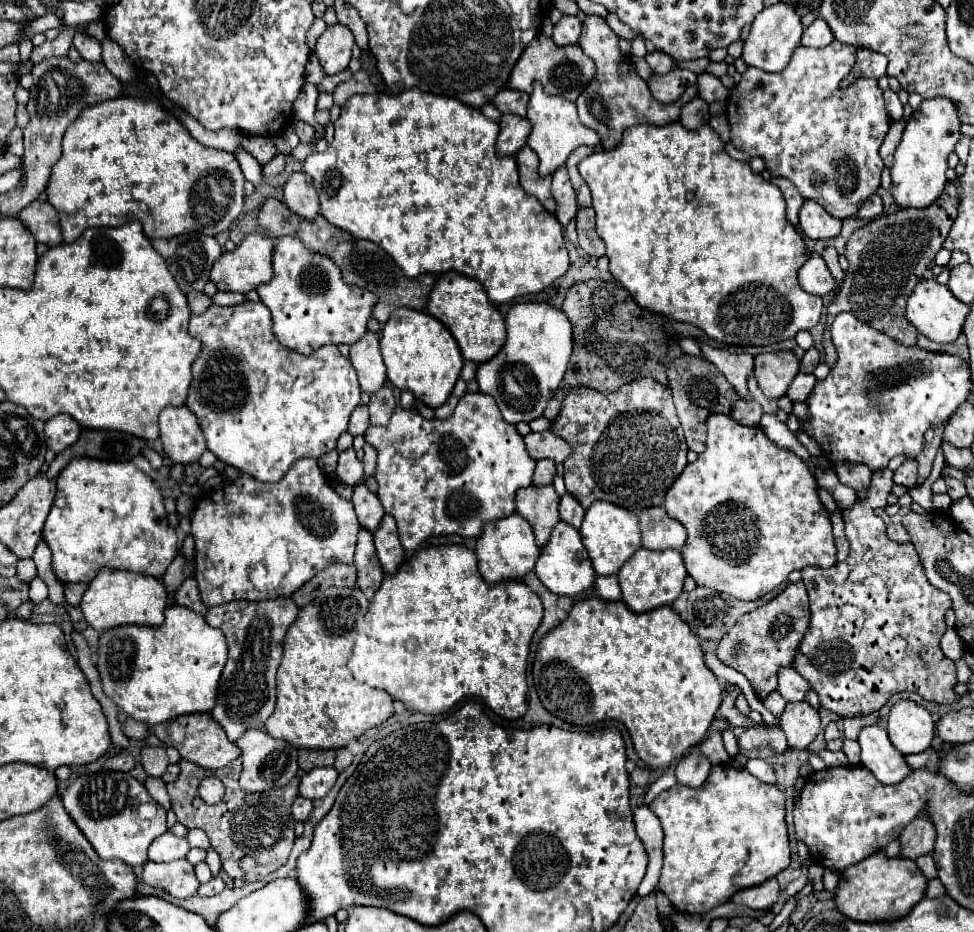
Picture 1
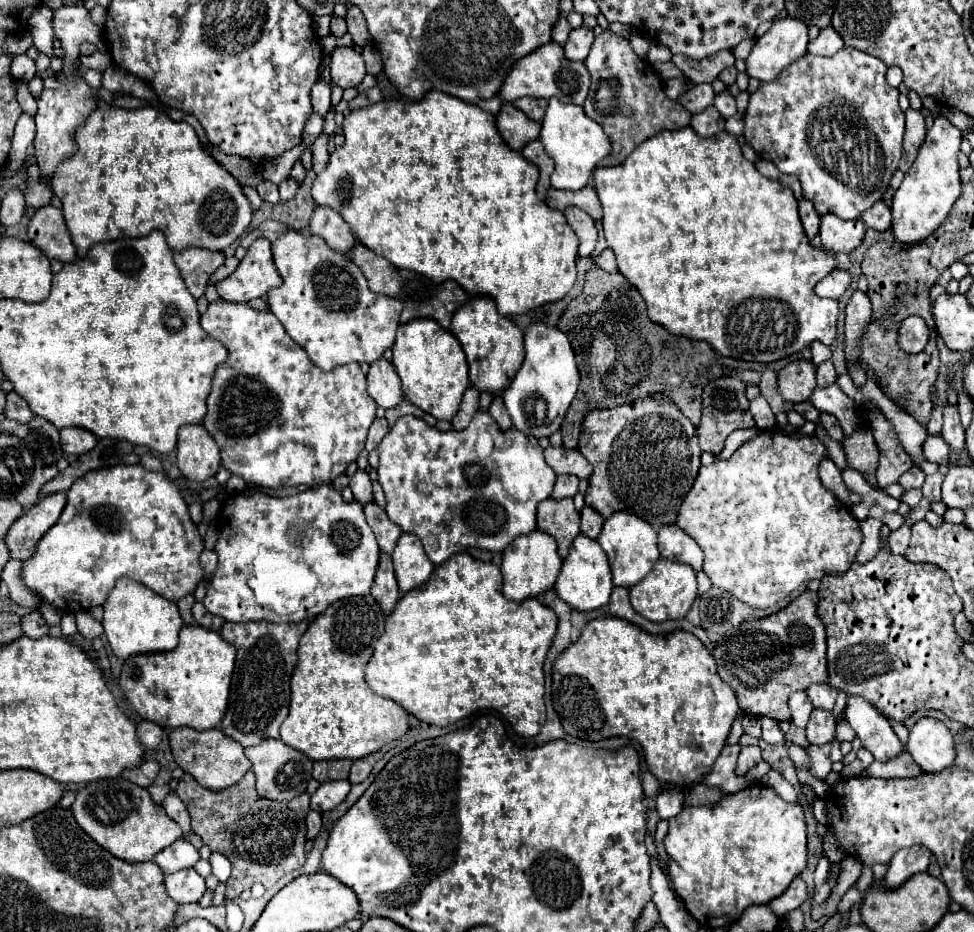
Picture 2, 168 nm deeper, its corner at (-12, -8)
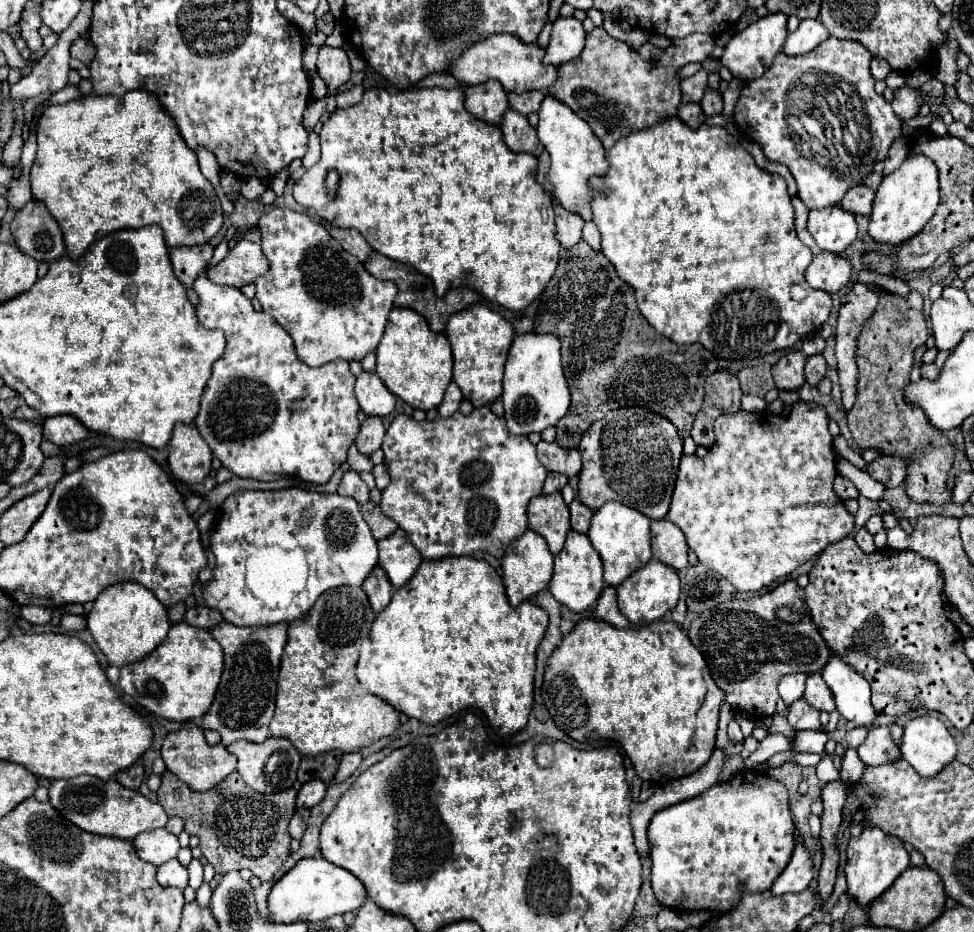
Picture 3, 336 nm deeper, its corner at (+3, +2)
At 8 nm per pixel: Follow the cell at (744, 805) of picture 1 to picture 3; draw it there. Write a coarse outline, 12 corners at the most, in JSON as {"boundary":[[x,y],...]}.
{"boundary":[[741,770],[649,824],[661,906],[727,912],[793,854],[787,788]]}

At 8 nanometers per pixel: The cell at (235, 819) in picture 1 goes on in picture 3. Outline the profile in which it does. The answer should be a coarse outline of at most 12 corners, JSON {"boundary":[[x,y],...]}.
{"boundary":[[237,772],[157,790],[219,876],[271,880],[289,856],[297,790],[259,794]]}

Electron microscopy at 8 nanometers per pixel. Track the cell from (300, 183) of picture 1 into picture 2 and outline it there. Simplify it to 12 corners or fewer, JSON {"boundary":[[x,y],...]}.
{"boundary":[[326,206],[316,208],[310,230],[328,246],[350,254],[358,244],[342,216]]}

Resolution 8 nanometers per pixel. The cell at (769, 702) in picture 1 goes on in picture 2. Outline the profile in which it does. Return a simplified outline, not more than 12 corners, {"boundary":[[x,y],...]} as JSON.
{"boundary":[[806,692],[790,696],[792,722],[806,728],[814,710]]}

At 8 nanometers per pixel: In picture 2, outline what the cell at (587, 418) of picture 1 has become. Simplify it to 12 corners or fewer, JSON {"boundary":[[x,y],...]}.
{"boundary":[[660,396],[588,412],[586,504],[676,522],[702,454]]}

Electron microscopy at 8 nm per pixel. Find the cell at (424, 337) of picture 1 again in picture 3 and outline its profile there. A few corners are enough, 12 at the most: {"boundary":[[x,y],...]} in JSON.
{"boundary":[[393,308],[375,372],[409,406],[431,410],[451,382],[447,336]]}

